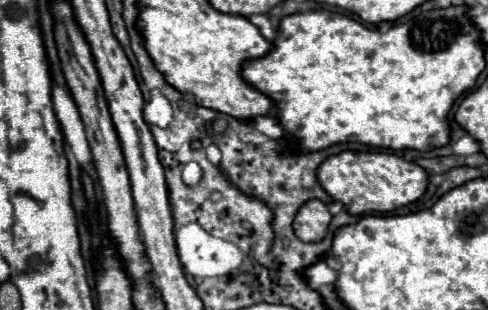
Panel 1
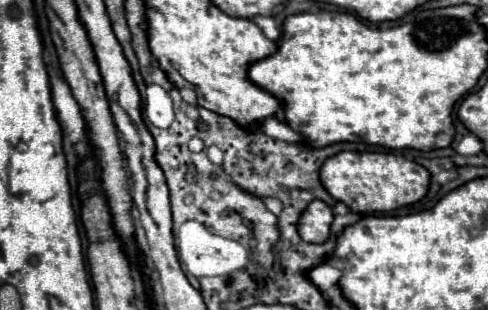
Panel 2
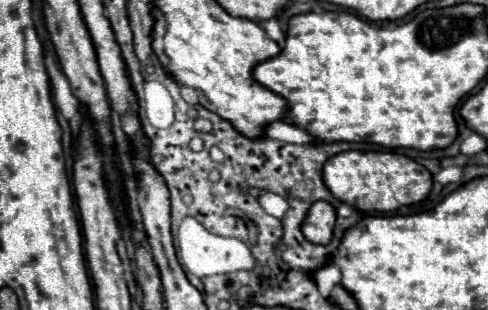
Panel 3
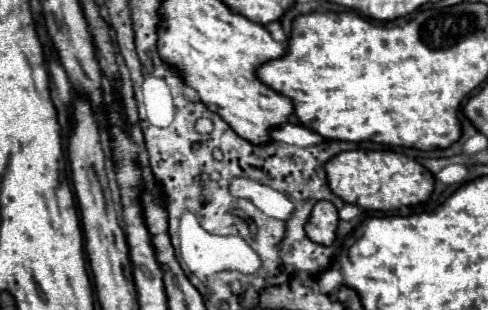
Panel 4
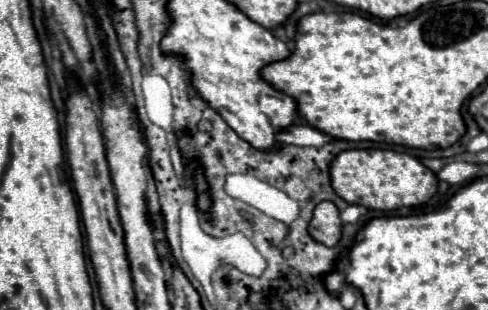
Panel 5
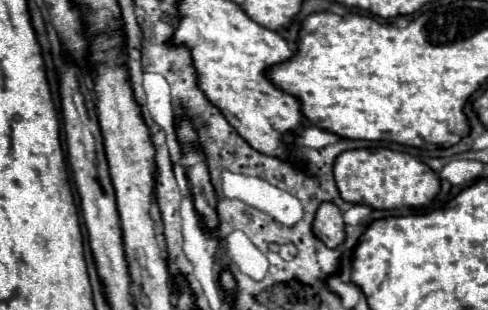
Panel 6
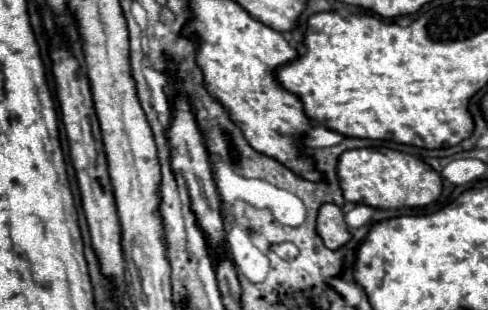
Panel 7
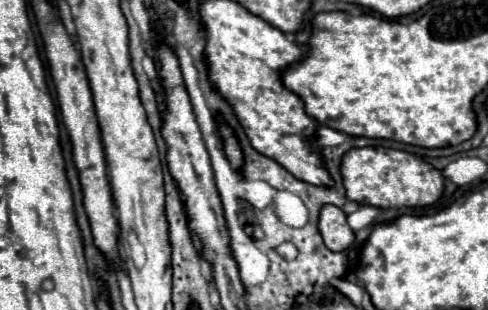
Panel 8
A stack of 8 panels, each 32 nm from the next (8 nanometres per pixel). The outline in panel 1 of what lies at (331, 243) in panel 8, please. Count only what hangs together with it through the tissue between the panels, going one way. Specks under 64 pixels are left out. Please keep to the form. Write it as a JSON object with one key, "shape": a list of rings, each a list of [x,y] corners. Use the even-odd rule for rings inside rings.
{"shape":[[[308,200],[308,204],[304,204],[300,212],[296,212],[296,220],[292,222],[292,228],[300,240],[318,242],[324,238],[330,220],[332,216],[324,202]]]}

